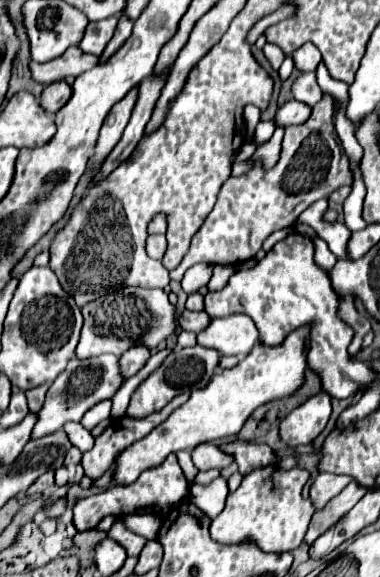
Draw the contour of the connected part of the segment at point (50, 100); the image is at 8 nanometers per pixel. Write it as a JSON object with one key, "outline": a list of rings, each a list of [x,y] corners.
{"outline":[[[58,80],[58,82],[52,82],[44,88],[44,92],[40,96],[40,104],[44,110],[54,114],[70,100],[70,94],[72,94],[72,88],[64,80]]]}

